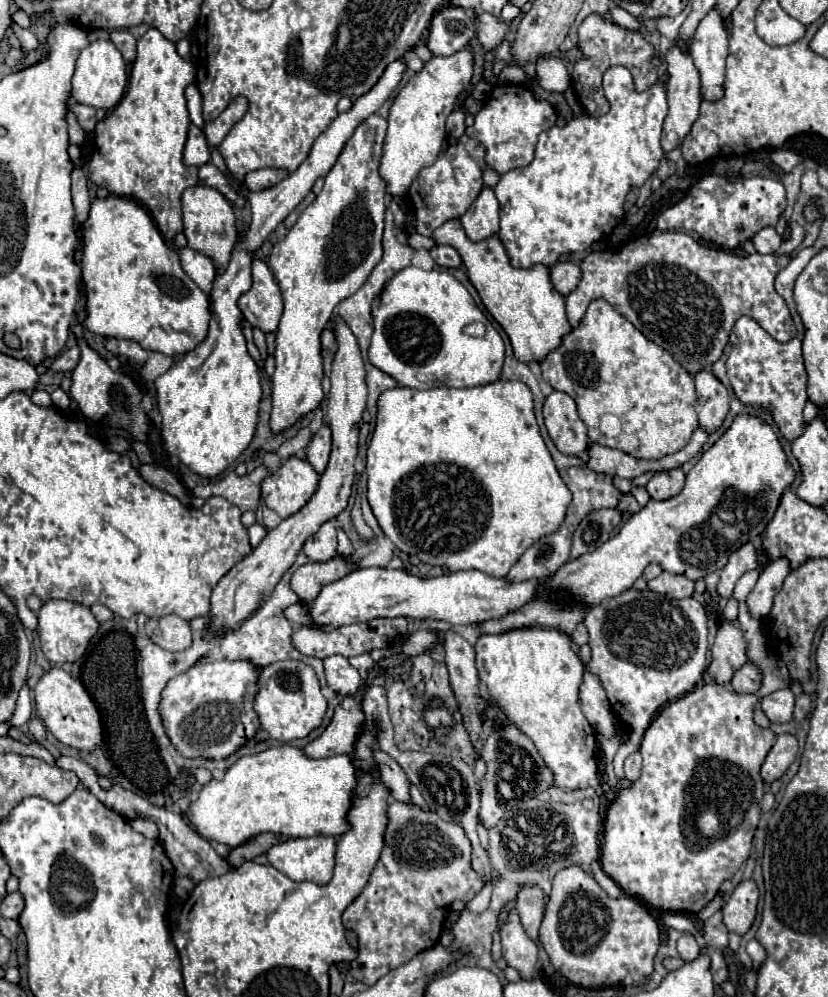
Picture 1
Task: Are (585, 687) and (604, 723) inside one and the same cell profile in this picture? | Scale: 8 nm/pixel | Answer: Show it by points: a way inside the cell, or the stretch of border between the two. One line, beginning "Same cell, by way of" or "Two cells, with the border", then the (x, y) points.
Same cell, by way of (598, 705)

